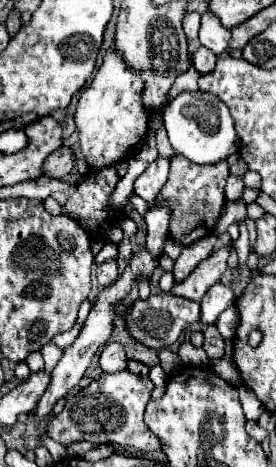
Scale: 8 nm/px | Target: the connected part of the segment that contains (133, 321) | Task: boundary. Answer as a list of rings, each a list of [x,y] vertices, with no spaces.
[[[167,292],[163,296],[149,296],[149,300],[137,300],[127,314],[127,330],[137,342],[141,342],[149,348],[161,350],[161,348],[175,344],[177,338],[181,336],[183,328],[187,328],[199,320],[201,320],[201,304],[199,302],[177,298]]]

